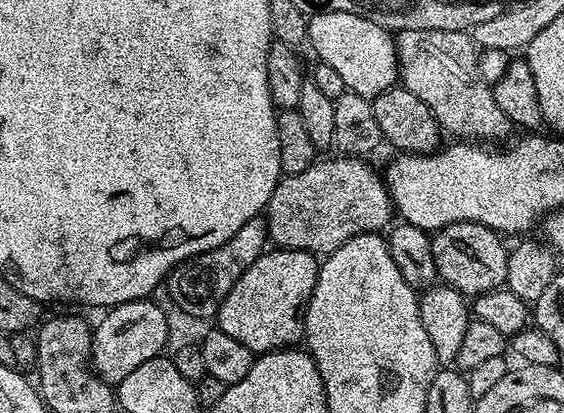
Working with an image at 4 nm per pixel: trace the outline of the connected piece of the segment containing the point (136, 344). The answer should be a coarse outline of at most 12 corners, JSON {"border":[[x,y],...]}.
{"border":[[151,299],[112,306],[93,368],[116,387],[169,337]]}

